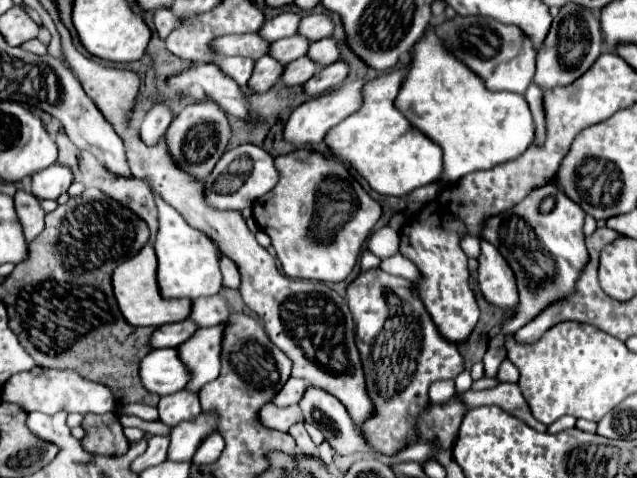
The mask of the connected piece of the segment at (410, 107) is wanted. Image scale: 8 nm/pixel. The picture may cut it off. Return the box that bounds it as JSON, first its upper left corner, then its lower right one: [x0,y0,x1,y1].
[394,25,534,183]

